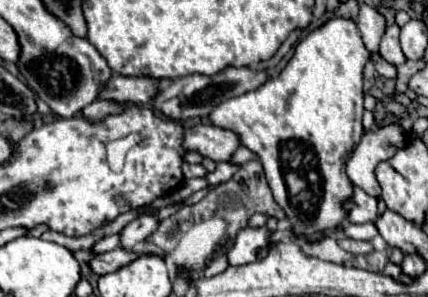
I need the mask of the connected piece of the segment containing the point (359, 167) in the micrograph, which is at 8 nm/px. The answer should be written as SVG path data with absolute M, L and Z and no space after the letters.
M391 124L379 128L375 132L363 134L361 142L355 146L347 160L347 176L349 180L363 188L371 196L379 196L381 188L375 178L375 166L395 154L395 150L405 148L407 138L401 132L399 124Z

